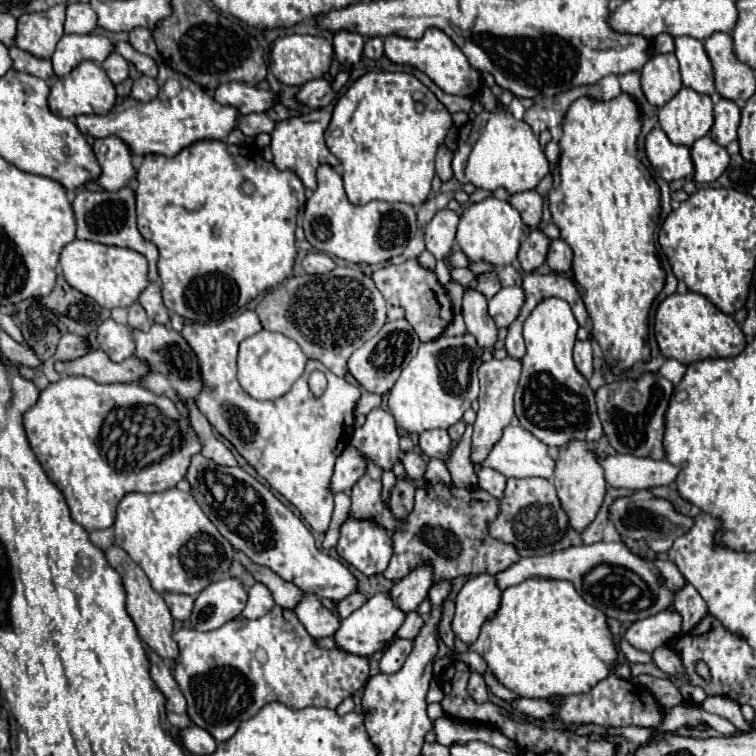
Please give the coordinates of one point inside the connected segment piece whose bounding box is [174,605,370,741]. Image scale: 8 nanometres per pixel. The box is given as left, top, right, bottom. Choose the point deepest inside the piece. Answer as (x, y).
(224, 684)

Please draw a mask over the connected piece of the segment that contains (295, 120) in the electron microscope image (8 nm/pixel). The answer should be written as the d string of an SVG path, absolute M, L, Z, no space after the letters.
M330 107L316 109L316 111L310 111L306 115L292 117L290 121L276 123L276 129L272 133L270 149L272 149L272 155L274 155L274 165L278 169L294 171L300 177L300 181L304 183L304 187L310 189L310 191L316 189L316 169L320 165L324 165L324 163L328 163L332 167L340 165L340 161L332 153L328 153L328 147L324 143L324 131L326 131L326 127L330 123L330 117L332 117Z

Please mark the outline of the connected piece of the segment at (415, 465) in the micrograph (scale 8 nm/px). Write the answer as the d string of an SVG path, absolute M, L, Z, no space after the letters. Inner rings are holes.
M406 451L402 457L402 465L404 465L406 473L410 475L410 479L422 479L422 475L426 471L426 461L416 451Z

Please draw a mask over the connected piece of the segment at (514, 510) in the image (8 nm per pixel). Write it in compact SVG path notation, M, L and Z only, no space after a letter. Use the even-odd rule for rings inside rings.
M528 477L528 479L508 479L506 493L500 499L500 513L490 525L490 535L500 541L512 543L518 551L524 549L540 549L560 539L566 531L568 517L560 507L560 499L556 495L554 485L542 477Z

